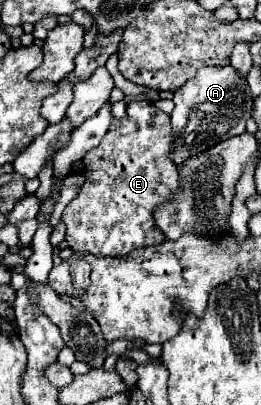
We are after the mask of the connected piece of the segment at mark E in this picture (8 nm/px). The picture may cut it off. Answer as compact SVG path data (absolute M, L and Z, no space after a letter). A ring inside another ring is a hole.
M127 102L127 116L113 118L101 144L85 154L85 176L77 198L73 198L61 222L67 226L65 240L77 254L125 256L133 250L155 246L165 240L153 222L153 208L179 188L177 168L169 158L171 118L153 102Z

